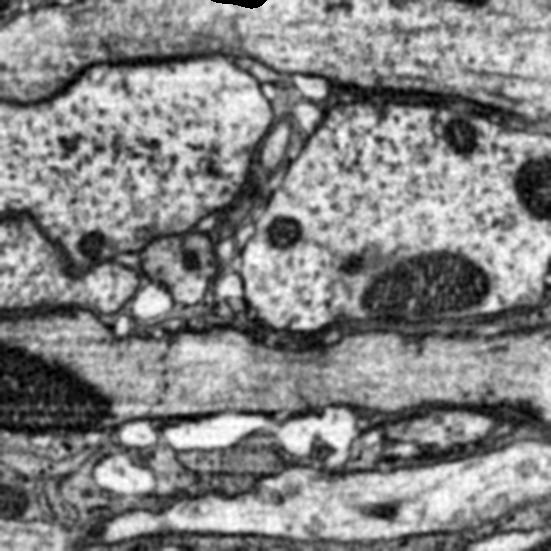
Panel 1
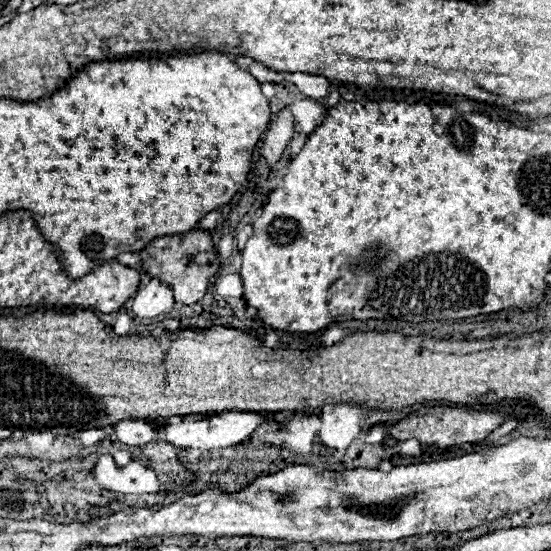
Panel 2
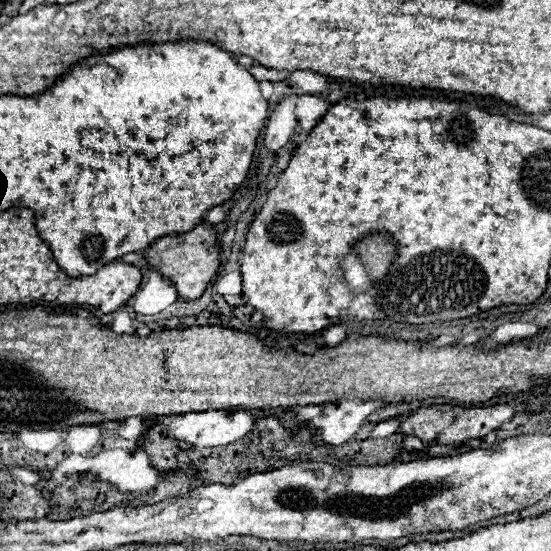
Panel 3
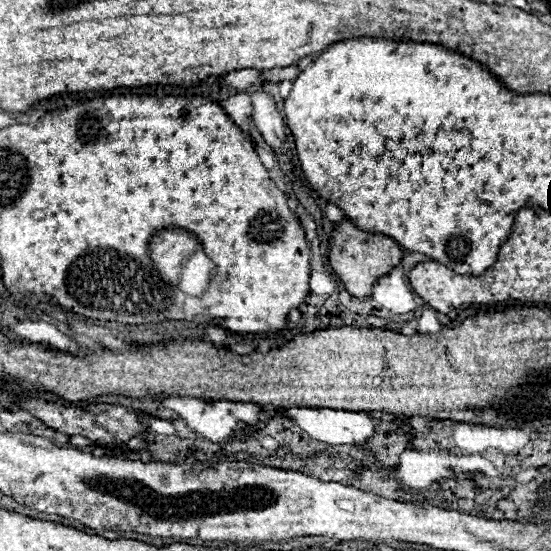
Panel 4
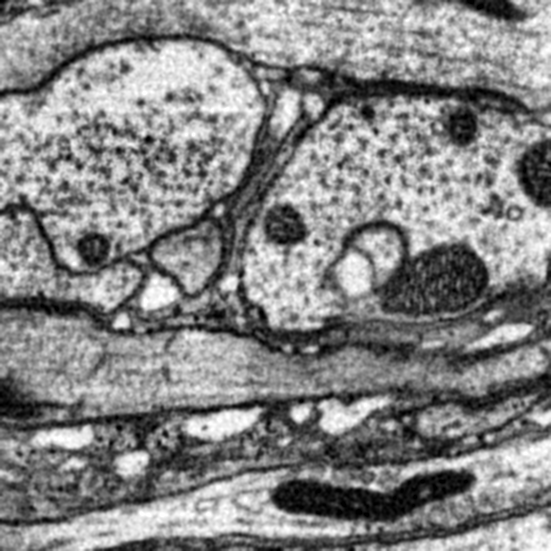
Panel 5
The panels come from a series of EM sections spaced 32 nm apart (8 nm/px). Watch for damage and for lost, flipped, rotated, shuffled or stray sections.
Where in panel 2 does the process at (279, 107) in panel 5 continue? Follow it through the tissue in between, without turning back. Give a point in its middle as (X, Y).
(281, 130)

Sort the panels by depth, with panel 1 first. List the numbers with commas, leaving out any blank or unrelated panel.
1, 2, 3, 4, 5

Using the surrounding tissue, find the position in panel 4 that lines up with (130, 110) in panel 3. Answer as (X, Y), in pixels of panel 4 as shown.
(420, 110)

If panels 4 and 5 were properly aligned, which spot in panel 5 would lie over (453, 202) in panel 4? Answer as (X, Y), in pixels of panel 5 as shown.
(97, 202)

